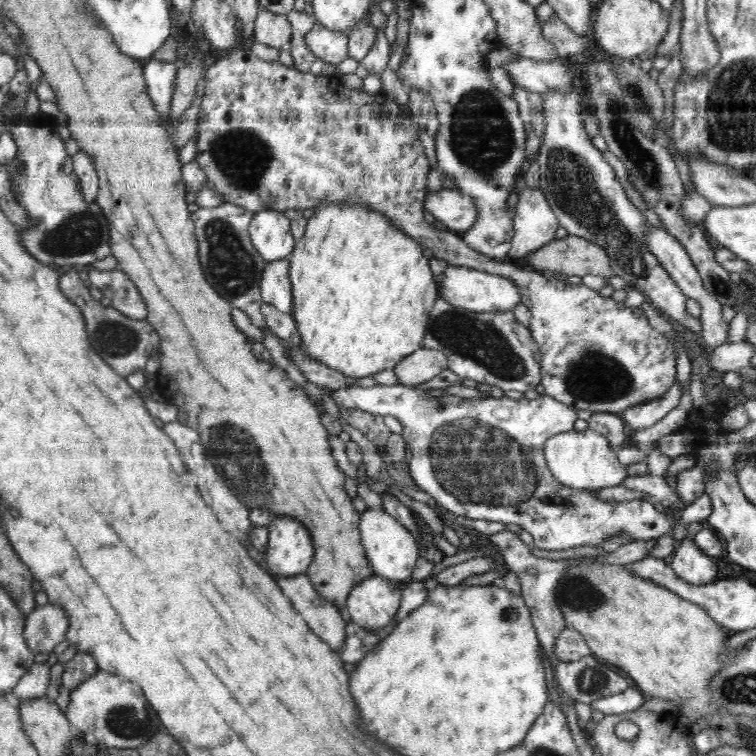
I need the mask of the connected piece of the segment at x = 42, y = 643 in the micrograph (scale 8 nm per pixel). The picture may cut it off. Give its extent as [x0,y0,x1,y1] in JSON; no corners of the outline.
[24,604,69,655]

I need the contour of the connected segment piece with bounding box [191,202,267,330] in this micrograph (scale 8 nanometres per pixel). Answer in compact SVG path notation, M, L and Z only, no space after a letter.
M232 203L215 207L200 207L191 213L195 235L199 245L199 259L202 272L218 294L233 307L239 307L250 317L251 323L263 330L267 324L261 311L263 303L260 282L267 261L252 245L249 224L254 213Z

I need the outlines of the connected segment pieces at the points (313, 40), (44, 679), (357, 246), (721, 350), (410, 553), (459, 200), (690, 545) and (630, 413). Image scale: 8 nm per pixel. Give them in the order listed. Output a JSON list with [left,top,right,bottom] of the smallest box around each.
[[305,24,350,65],[11,663,51,700],[288,203,439,378],[708,342,755,372],[359,507,419,582],[424,188,478,232],[671,536,717,586],[620,380,682,432]]

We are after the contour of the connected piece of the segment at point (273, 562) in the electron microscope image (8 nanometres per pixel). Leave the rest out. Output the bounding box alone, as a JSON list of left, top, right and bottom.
[266,516,314,578]

